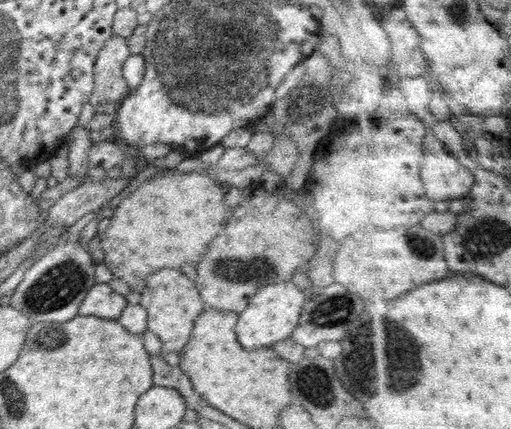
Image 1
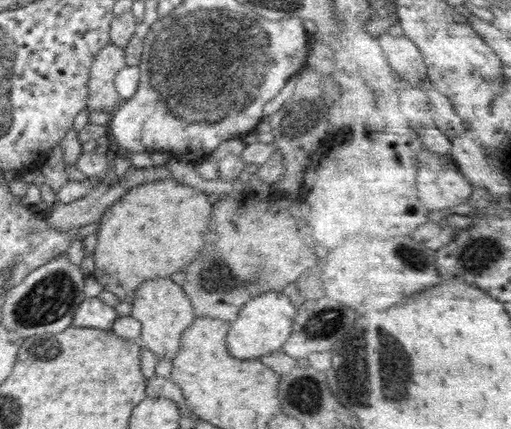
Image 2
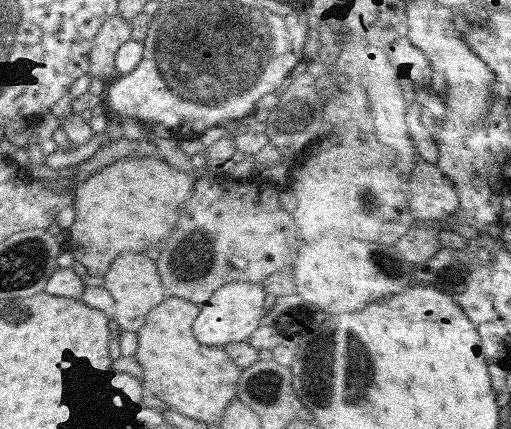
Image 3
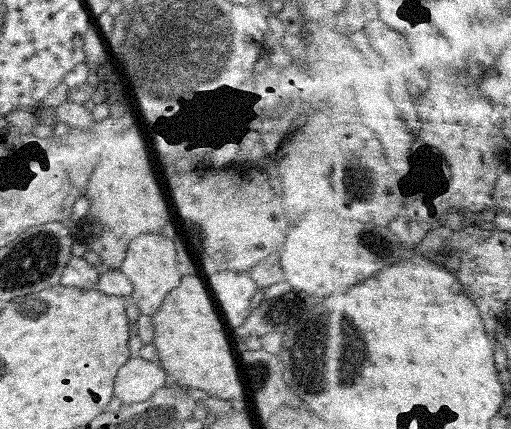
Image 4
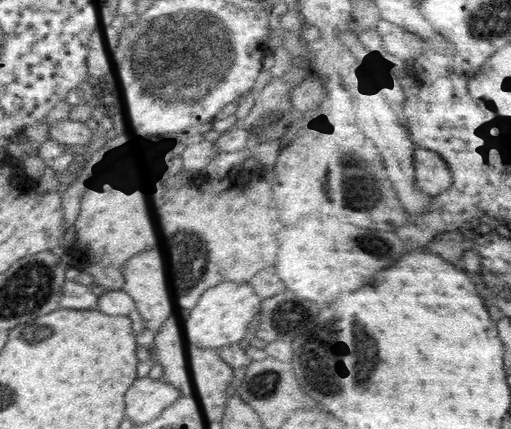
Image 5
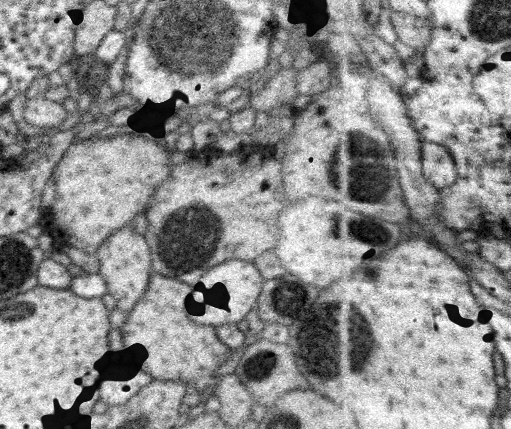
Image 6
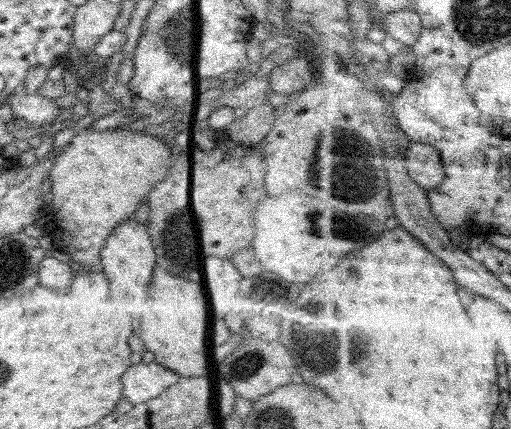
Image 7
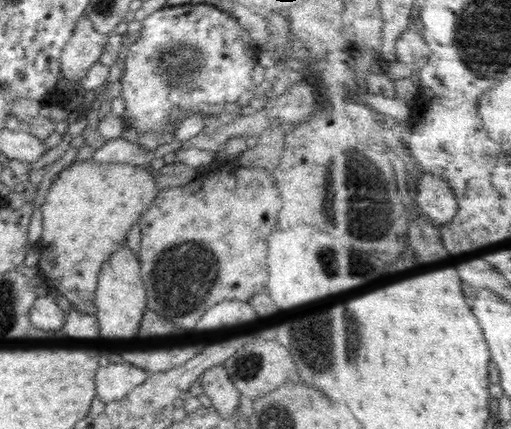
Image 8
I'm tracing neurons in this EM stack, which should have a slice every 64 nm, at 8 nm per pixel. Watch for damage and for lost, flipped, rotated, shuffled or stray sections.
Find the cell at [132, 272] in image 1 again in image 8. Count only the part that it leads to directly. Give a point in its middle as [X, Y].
[90, 207]

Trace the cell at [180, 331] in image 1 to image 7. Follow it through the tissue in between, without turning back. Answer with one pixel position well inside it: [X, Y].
[129, 257]

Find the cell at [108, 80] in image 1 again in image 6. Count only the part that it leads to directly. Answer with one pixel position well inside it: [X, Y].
[98, 19]

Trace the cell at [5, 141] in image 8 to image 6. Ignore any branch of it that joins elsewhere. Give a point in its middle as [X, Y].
[40, 112]

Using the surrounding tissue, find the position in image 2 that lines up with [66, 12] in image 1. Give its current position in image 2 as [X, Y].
[62, 25]

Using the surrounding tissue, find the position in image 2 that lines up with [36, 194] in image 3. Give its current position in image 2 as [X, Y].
[51, 227]

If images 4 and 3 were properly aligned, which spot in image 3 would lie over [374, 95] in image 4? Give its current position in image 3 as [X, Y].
[390, 115]

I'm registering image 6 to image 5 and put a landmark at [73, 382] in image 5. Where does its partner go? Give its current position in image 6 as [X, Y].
[48, 363]

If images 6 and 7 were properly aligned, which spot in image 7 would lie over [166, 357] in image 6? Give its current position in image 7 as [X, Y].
[193, 357]

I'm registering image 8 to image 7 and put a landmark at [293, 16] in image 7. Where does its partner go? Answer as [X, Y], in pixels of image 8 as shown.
[299, 45]

